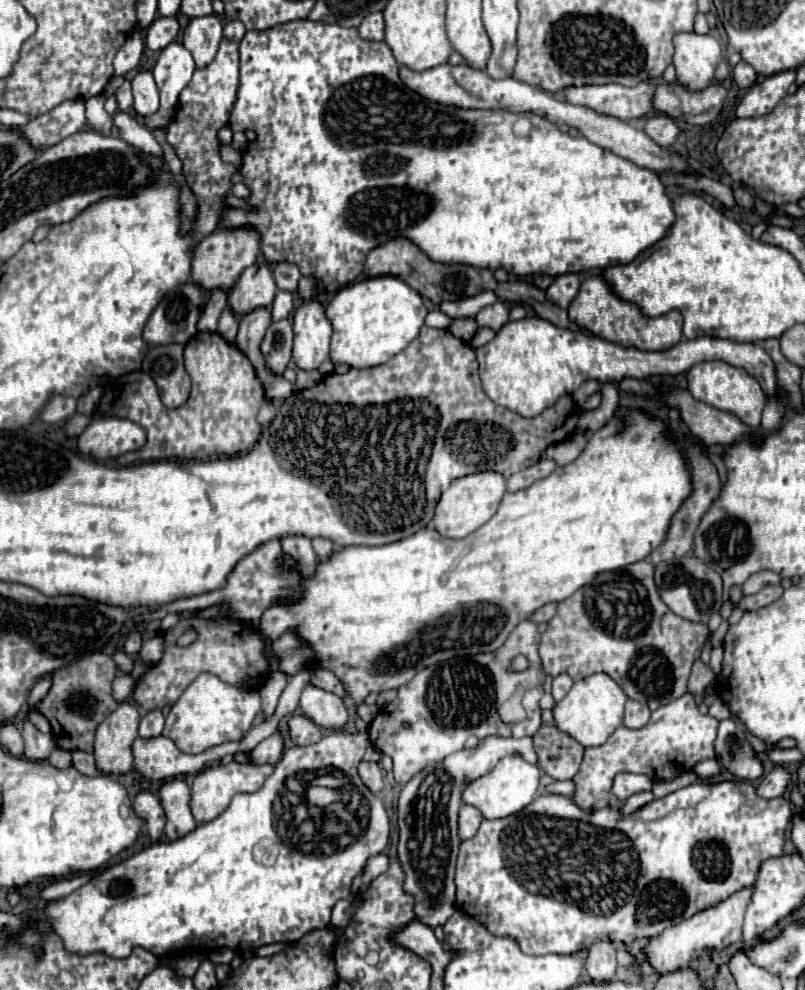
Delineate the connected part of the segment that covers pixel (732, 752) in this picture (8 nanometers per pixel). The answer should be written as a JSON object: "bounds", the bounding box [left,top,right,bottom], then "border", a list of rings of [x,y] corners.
{"bounds":[714,718,764,782],"border":[[[730,718],[722,720],[718,726],[714,752],[718,764],[736,778],[756,782],[764,774],[764,766],[756,750],[746,740],[746,732]]]}

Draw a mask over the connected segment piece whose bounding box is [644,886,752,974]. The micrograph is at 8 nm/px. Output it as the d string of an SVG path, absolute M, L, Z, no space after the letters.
M752 886L734 892L730 898L724 902L718 902L716 906L710 906L706 910L696 912L692 918L682 920L680 924L664 930L660 938L652 938L650 944L646 946L646 956L650 964L660 972L672 972L678 968L684 968L690 964L694 956L700 956L704 950L722 950L734 942L742 940L742 924L744 924L744 914L748 908L748 898L752 898Z

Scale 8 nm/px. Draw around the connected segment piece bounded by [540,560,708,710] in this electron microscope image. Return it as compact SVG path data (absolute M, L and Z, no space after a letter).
M642 560L618 572L604 572L592 584L582 586L570 598L562 600L556 616L548 622L548 628L542 634L540 658L544 672L550 676L566 672L574 680L580 680L594 672L604 672L624 690L630 700L644 702L650 710L656 710L686 692L692 662L700 658L700 648L706 638L708 626L688 622L664 606L654 584L654 566L648 560Z

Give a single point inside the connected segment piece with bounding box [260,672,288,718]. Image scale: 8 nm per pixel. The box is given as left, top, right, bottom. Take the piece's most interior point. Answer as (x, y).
(270, 692)

